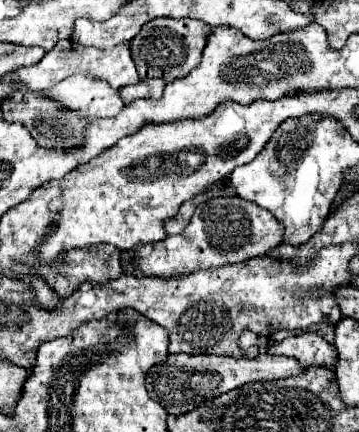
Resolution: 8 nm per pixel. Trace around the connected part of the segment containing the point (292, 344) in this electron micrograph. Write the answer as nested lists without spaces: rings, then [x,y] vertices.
[[[305,332],[299,336],[289,336],[283,342],[271,344],[267,354],[295,358],[297,362],[301,362],[303,368],[311,368],[315,364],[329,368],[337,362],[335,346],[331,346],[319,334],[311,334],[311,332]]]

